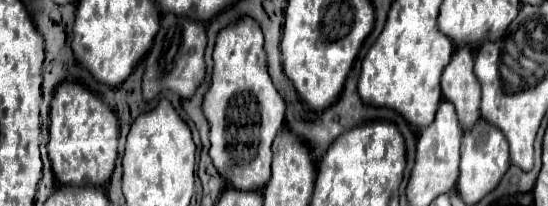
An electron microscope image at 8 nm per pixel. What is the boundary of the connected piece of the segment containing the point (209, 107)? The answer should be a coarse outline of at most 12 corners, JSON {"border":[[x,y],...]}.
{"border":[[262,29],[216,37],[202,99],[210,157],[236,189],[270,179],[286,105]]}

